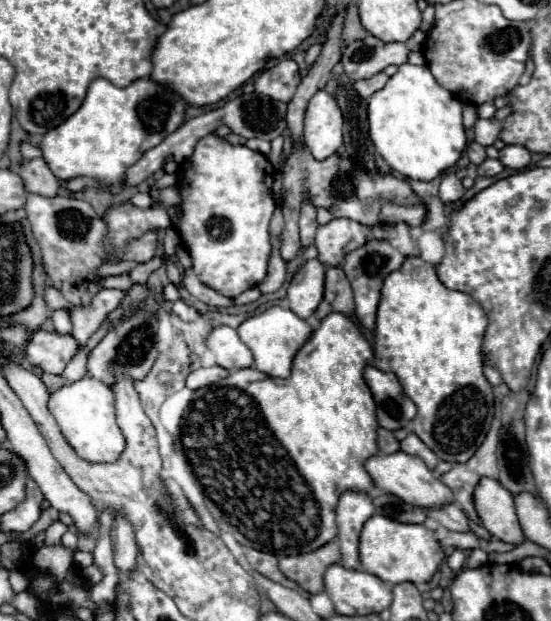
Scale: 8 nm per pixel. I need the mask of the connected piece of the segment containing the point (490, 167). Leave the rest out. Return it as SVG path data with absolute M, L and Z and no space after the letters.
M486 159L486 163L478 165L478 175L480 177L494 177L498 173L502 173L504 165L498 159Z

